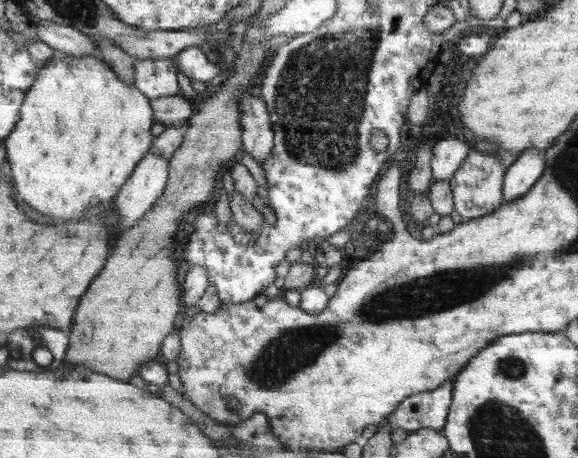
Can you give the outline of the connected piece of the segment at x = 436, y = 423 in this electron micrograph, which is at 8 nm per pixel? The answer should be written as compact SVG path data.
M453 378L440 384L434 390L416 393L404 398L387 418L392 429L402 429L408 433L430 428L441 430L450 412Z

